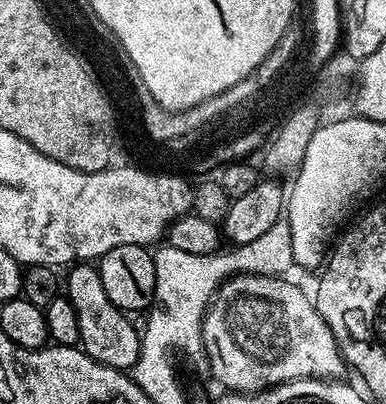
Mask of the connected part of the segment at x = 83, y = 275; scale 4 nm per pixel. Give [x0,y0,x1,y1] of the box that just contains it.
[66,262,142,371]

